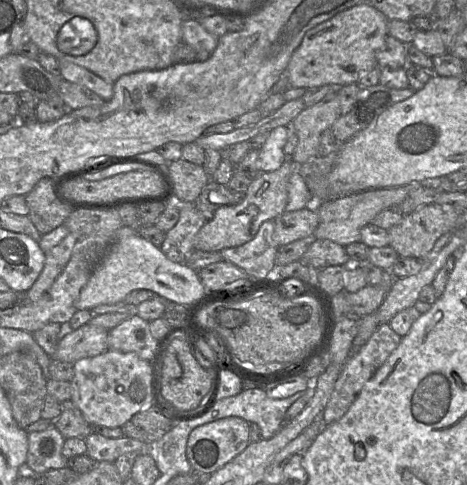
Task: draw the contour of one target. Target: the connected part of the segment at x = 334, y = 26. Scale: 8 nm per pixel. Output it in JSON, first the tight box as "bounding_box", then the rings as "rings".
{"bounding_box":[287,2,389,88],"rings":[[[369,2],[355,5],[331,19],[308,30],[301,44],[293,52],[287,67],[290,87],[314,88],[324,85],[346,86],[357,84],[362,76],[378,66],[376,53],[384,46],[388,32],[389,19]]]}

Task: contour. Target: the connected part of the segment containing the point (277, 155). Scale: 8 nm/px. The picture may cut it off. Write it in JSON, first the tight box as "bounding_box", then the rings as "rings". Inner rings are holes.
{"bounding_box":[257,125,290,172],"rings":[[[290,125],[279,126],[272,130],[259,150],[257,167],[260,172],[270,172],[279,169],[287,159],[284,146],[289,135]]]}

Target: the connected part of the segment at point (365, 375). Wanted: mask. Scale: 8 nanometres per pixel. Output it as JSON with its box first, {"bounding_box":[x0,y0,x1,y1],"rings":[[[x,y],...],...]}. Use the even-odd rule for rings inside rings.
{"bounding_box":[322,322,402,426],"rings":[[[389,322],[380,325],[369,340],[360,348],[354,348],[352,355],[342,367],[342,371],[335,383],[333,392],[322,412],[323,426],[330,425],[342,418],[354,403],[364,385],[375,371],[387,360],[398,347],[402,337],[390,326]]]}

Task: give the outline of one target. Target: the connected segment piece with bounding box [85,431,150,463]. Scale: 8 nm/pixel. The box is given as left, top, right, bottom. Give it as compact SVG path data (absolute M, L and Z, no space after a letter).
M93 431L85 438L87 455L95 462L115 462L118 457L127 453L144 453L150 451L145 443L123 436L121 438L106 438Z

